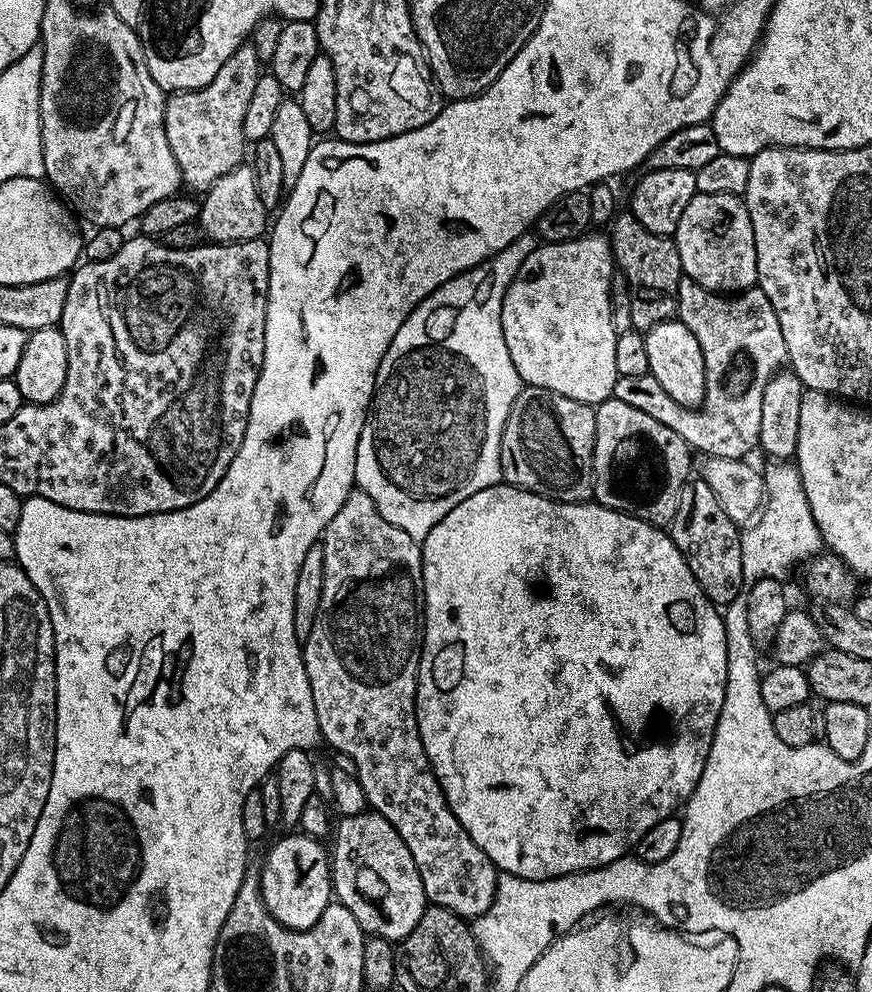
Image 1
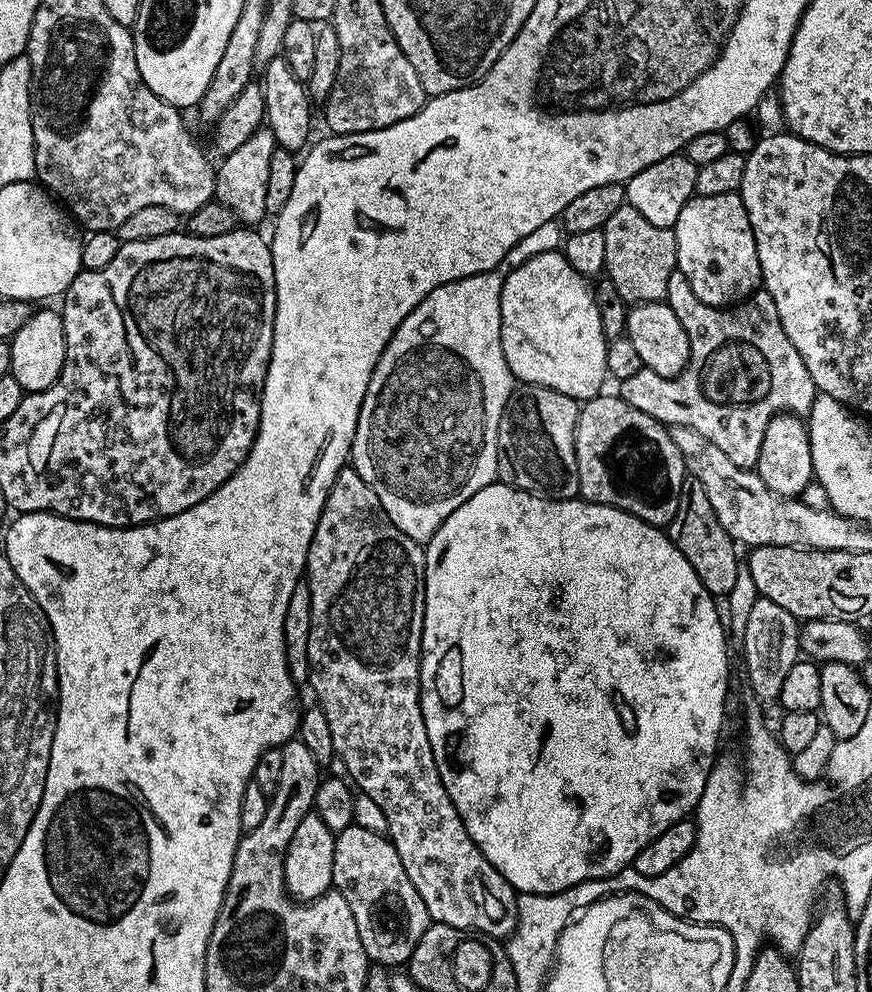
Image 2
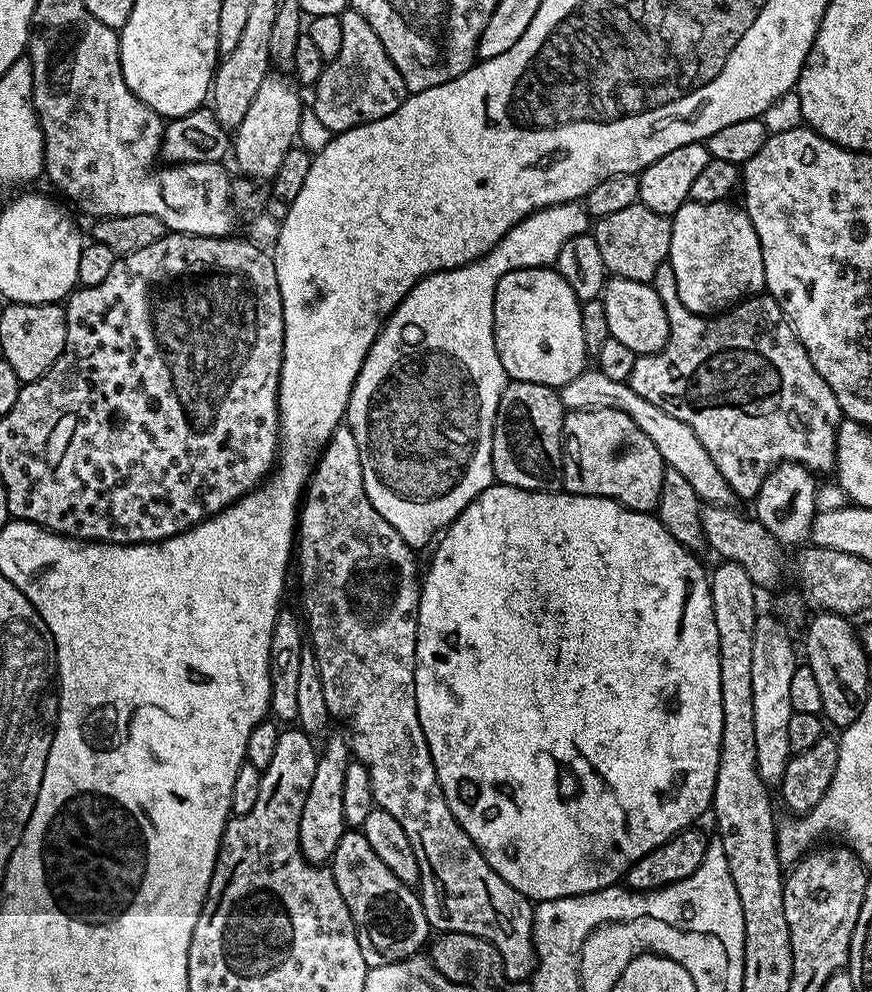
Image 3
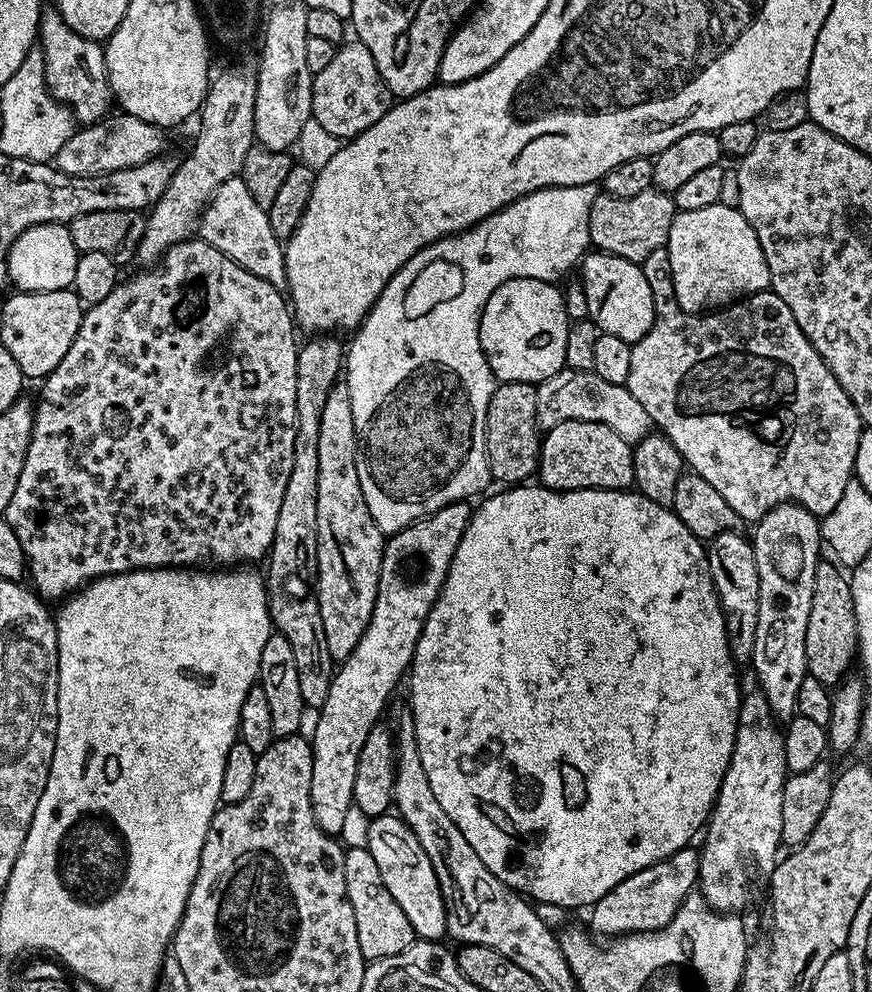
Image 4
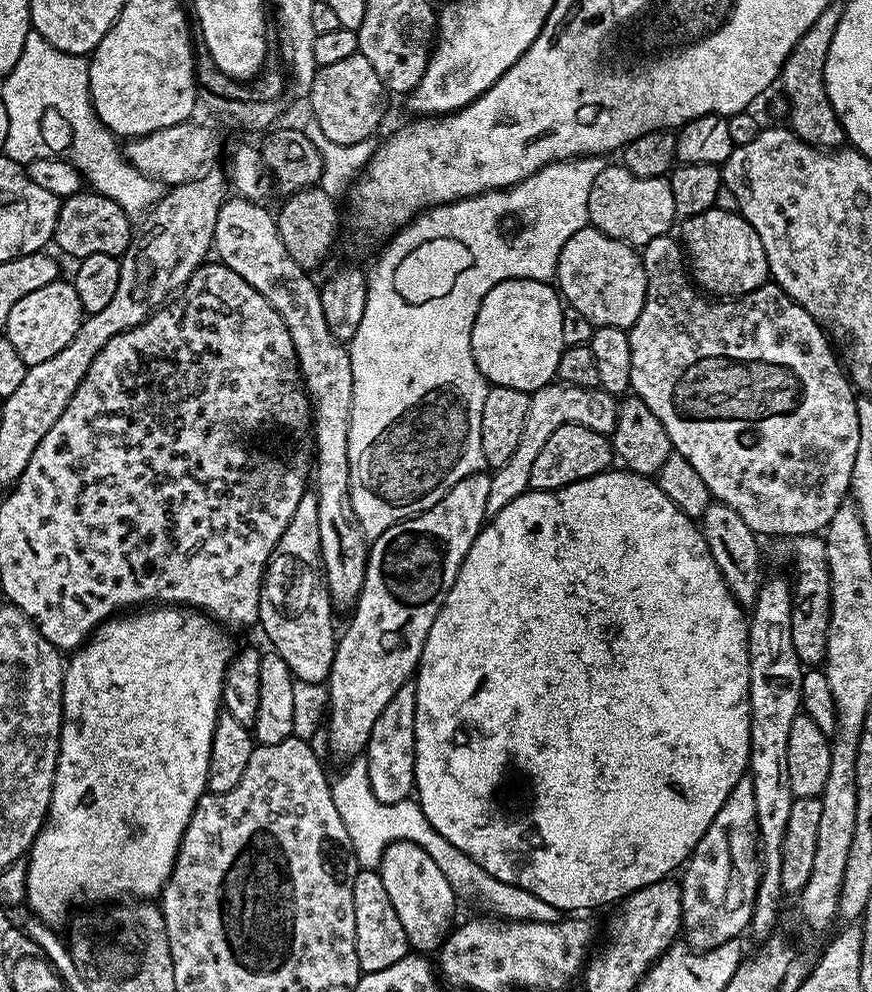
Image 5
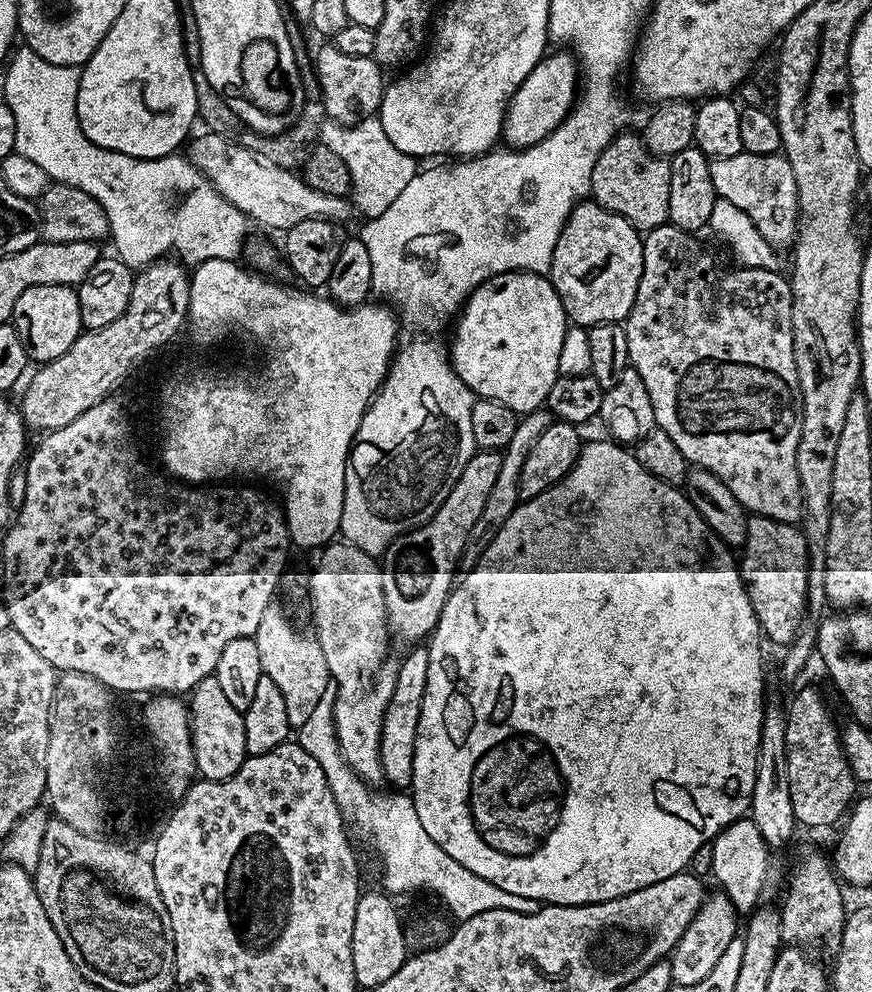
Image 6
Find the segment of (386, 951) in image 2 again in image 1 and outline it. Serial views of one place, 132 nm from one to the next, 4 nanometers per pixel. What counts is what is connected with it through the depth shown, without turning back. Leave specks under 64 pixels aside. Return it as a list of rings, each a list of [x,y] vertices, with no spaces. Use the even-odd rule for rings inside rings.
[[[365,810],[343,817],[335,825],[336,841],[330,844],[332,891],[335,899],[358,918],[358,926],[369,936],[399,942],[418,926],[426,907],[422,878],[402,834],[382,818]]]

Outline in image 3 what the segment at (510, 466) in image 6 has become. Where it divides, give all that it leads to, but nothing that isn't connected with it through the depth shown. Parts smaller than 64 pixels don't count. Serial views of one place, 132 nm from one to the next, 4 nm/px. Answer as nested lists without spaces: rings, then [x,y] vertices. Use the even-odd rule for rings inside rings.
[[[585,370],[578,374],[578,378],[574,378],[574,382],[566,382],[566,386],[562,386],[558,391],[568,412],[622,410],[622,414],[630,414],[630,418],[634,418],[634,422],[642,426],[642,431],[649,436],[650,442],[658,446],[665,465],[671,471],[682,474],[682,478],[686,478],[686,482],[694,486],[694,494],[698,494],[700,501],[717,508],[726,508],[733,503],[734,493],[731,486],[726,482],[722,470],[718,470],[718,466],[714,464],[714,458],[710,458],[706,446],[698,442],[698,434],[694,434],[694,430],[686,426],[686,422],[666,414],[665,410],[658,410],[654,402],[646,402],[646,398],[642,398],[642,394],[638,394],[638,390],[631,388],[628,383],[614,382],[614,378],[606,378],[606,374],[599,370]]]

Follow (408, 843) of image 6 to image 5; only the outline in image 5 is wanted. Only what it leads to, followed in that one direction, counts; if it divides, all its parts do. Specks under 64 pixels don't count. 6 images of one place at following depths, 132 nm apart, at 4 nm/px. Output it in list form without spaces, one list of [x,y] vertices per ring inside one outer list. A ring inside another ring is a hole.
[[[353,758],[347,761],[345,768],[348,769],[345,770],[344,776],[338,777],[337,780],[335,777],[331,781],[332,797],[334,798],[334,804],[338,806],[338,814],[342,814],[342,823],[346,826],[346,834],[350,834],[350,846],[354,846],[356,862],[361,869],[379,869],[380,859],[386,850],[386,846],[390,846],[395,840],[405,840],[406,842],[422,846],[426,850],[426,854],[430,854],[430,858],[434,858],[434,862],[440,864],[442,874],[446,874],[446,882],[450,882],[450,886],[455,890],[457,897],[473,896],[474,899],[481,900],[486,907],[493,908],[496,911],[493,913],[511,920],[554,924],[561,919],[561,909],[550,906],[550,902],[542,902],[542,898],[538,898],[538,894],[530,894],[530,890],[522,890],[518,886],[510,886],[506,882],[486,874],[486,870],[482,870],[482,866],[478,866],[478,862],[474,862],[466,854],[462,854],[462,850],[458,850],[450,842],[446,842],[446,838],[442,838],[442,834],[438,834],[430,826],[426,814],[420,809],[419,803],[415,799],[409,798],[402,802],[394,802],[393,804],[378,802],[378,798],[374,798],[374,794],[370,790],[370,778],[366,774],[366,762],[363,758]]]

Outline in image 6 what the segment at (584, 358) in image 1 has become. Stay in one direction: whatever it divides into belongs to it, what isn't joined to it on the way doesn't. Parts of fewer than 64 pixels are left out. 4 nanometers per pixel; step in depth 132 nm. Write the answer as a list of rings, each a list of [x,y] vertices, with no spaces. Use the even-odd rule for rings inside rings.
[[[503,272],[486,282],[482,282],[468,296],[468,302],[459,313],[455,324],[456,337],[453,338],[452,344],[450,340],[450,363],[454,371],[458,374],[458,378],[462,378],[462,382],[466,382],[466,386],[473,394],[481,400],[497,400],[498,402],[502,402],[502,406],[514,410],[517,414],[535,412],[547,401],[550,394],[550,386],[554,386],[558,373],[558,354],[562,351],[562,338],[570,326],[570,321],[564,314],[562,302],[554,290],[551,279],[547,275],[534,272]]]

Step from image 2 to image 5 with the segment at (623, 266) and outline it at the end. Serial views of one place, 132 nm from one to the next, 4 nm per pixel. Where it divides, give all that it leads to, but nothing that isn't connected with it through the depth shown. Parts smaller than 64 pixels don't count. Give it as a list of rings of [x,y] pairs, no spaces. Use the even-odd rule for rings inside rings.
[[[616,162],[609,163],[602,170],[602,174],[594,178],[594,186],[590,186],[589,225],[618,242],[631,244],[637,250],[654,242],[654,238],[669,235],[677,220],[674,193],[670,190],[668,178],[638,178],[638,174],[624,167],[623,163]]]

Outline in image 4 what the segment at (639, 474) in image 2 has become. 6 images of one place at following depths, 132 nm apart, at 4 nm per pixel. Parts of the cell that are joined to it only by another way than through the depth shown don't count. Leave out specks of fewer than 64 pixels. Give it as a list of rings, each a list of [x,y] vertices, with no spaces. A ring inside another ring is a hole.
[[[558,422],[558,426],[547,429],[542,436],[539,483],[555,492],[573,492],[583,488],[631,489],[634,484],[632,449],[633,445],[602,422]]]

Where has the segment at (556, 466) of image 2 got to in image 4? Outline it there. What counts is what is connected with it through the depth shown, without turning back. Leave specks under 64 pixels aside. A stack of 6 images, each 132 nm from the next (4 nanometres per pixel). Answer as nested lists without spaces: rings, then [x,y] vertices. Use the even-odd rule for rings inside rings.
[[[497,383],[492,401],[486,414],[486,442],[488,462],[492,469],[493,481],[504,486],[516,486],[537,475],[540,466],[540,445],[542,429],[536,415],[536,390],[531,384]]]

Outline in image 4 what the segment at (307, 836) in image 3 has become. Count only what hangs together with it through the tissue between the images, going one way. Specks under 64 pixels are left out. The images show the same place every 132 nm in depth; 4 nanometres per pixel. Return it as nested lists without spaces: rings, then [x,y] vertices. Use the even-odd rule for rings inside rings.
[[[468,502],[459,504],[447,504],[446,507],[440,508],[433,512],[432,515],[424,517],[422,520],[414,521],[410,526],[406,526],[401,532],[393,532],[387,537],[384,545],[384,553],[382,554],[382,570],[378,578],[378,594],[374,602],[374,614],[370,618],[370,622],[366,626],[366,630],[362,634],[362,638],[358,642],[358,646],[354,646],[354,650],[342,661],[335,669],[332,681],[330,682],[330,694],[326,694],[326,702],[320,707],[320,717],[318,718],[318,727],[315,728],[314,734],[310,741],[312,745],[312,773],[310,774],[310,806],[314,810],[314,822],[318,822],[318,826],[328,836],[339,837],[342,825],[346,819],[346,814],[354,806],[352,799],[354,798],[354,770],[358,770],[358,754],[362,754],[362,742],[366,742],[366,738],[370,734],[372,728],[377,727],[380,715],[384,712],[384,707],[388,704],[388,699],[392,696],[392,691],[396,688],[396,683],[400,680],[400,675],[407,673],[412,666],[412,659],[416,653],[418,646],[418,638],[424,629],[426,618],[430,614],[430,610],[434,606],[434,602],[438,598],[438,594],[442,590],[442,586],[446,582],[446,574],[450,570],[450,562],[454,558],[454,550],[458,550],[458,542],[462,542],[462,534],[468,525],[468,519],[472,516],[474,508]]]

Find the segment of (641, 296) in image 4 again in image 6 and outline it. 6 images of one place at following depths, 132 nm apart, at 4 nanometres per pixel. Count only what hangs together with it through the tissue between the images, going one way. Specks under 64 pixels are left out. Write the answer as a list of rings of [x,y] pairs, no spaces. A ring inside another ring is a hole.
[[[591,198],[579,201],[558,234],[550,273],[565,316],[576,326],[627,320],[638,294],[643,261],[644,241],[634,225]]]

